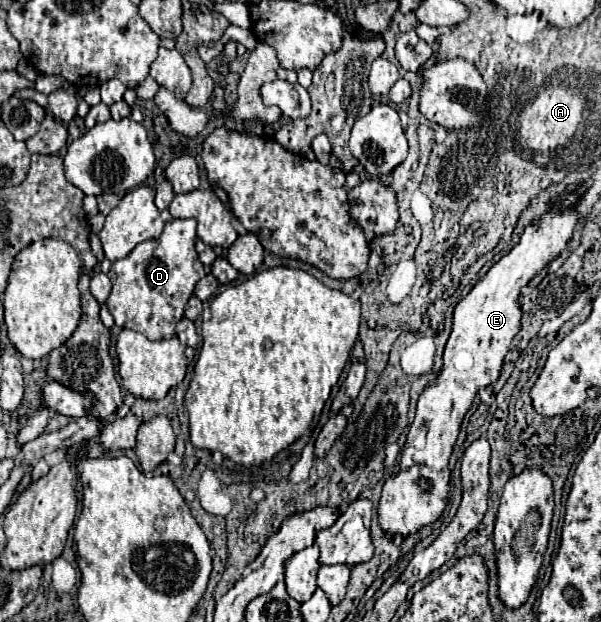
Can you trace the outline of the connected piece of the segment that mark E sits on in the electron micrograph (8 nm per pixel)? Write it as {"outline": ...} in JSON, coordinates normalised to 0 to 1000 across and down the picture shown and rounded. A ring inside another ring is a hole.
{"outline":[[[928,326],[915,342],[895,352],[895,362],[875,365],[865,378],[865,391],[825,426],[819,426],[805,449],[799,449],[759,490],[755,526],[739,561],[739,587],[732,603],[702,629],[662,751],[636,783],[629,841],[646,863],[679,863],[735,831],[749,793],[749,732],[762,706],[769,674],[785,654],[795,625],[812,622],[832,606],[839,571],[845,568],[855,539],[865,532],[865,465],[912,420],[938,404],[952,381],[958,352],[962,342],[955,333],[935,342]]]}

